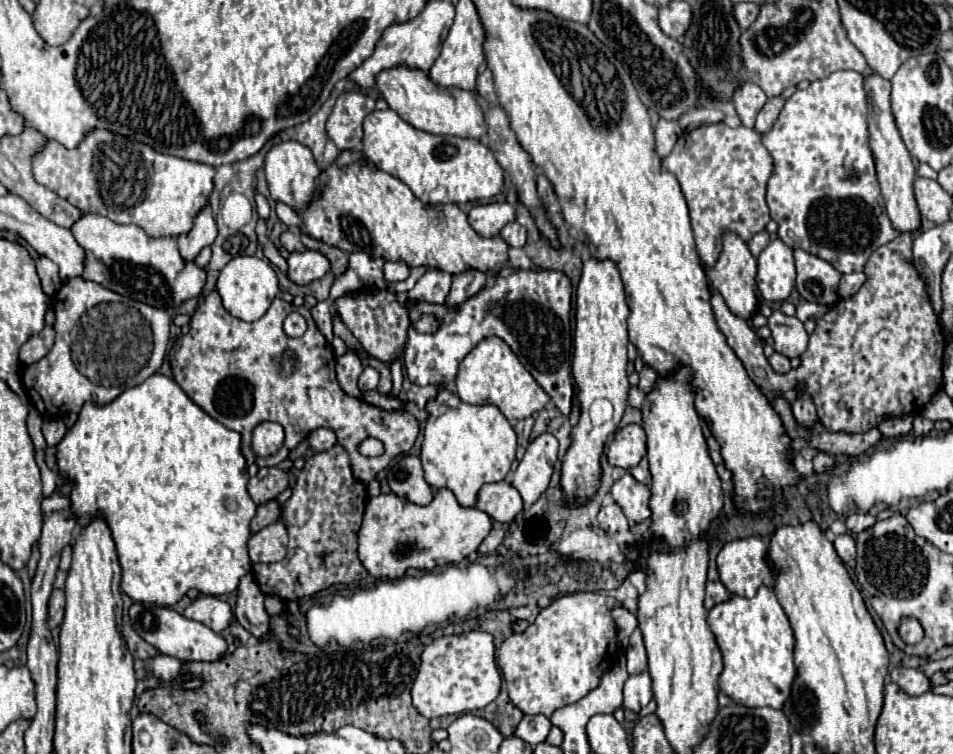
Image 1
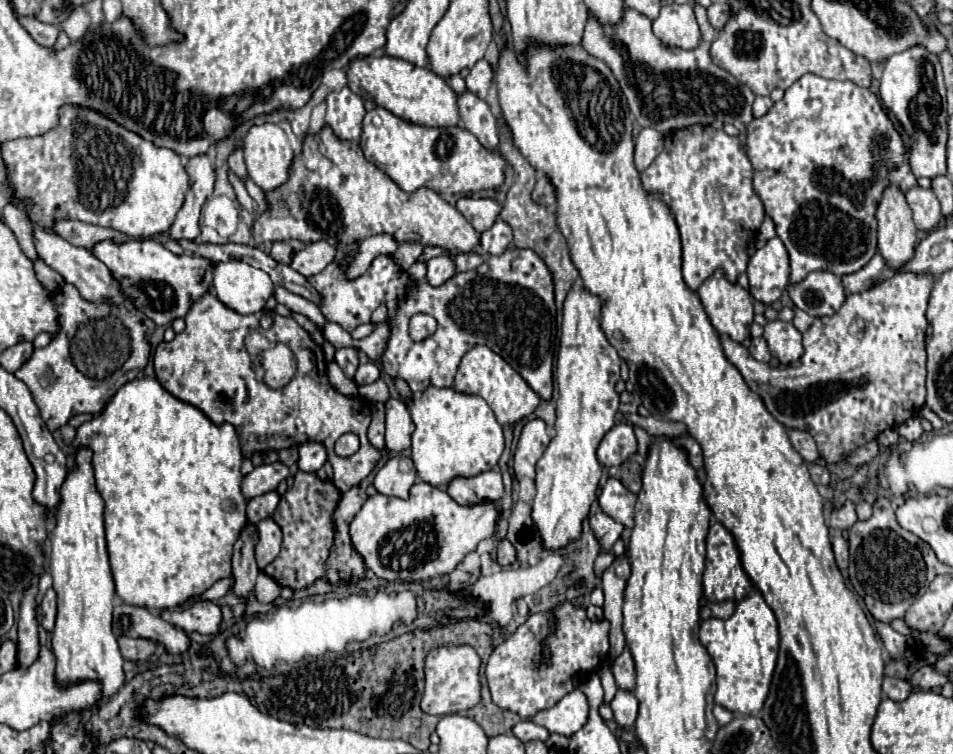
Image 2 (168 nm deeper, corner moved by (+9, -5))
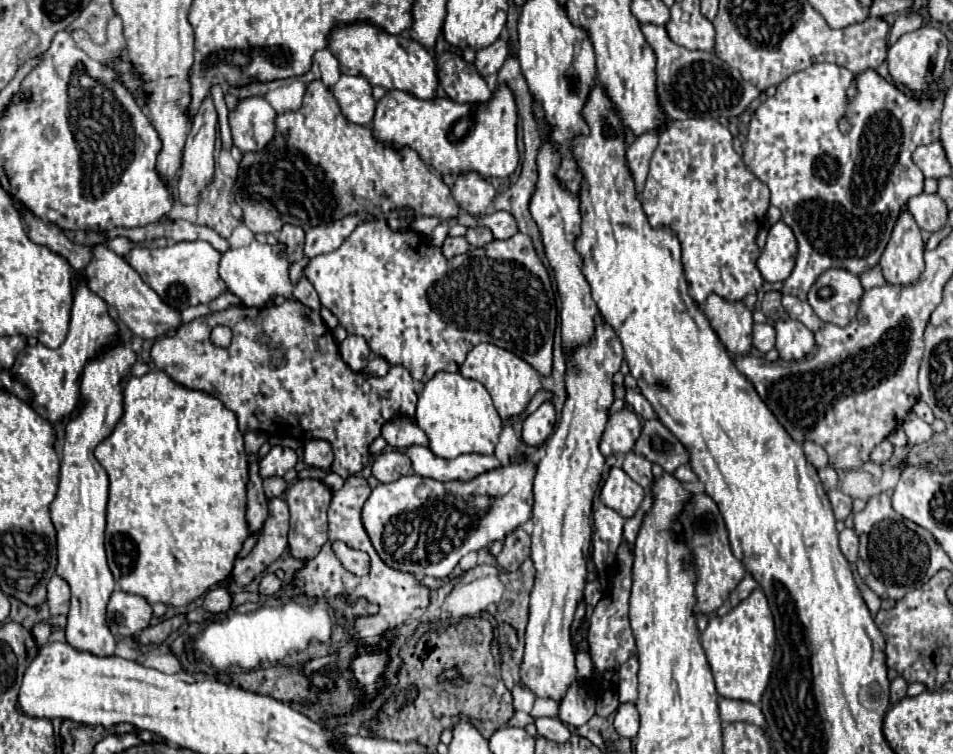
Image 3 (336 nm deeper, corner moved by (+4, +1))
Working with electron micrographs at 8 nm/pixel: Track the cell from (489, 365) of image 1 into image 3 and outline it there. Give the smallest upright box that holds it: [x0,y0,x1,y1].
[461,344,541,420]

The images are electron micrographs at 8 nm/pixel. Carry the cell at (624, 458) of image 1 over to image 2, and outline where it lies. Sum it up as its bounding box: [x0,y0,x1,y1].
[598,424,636,466]

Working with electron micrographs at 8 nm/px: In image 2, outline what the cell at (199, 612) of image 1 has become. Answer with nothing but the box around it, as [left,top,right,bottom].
[160,600,222,634]

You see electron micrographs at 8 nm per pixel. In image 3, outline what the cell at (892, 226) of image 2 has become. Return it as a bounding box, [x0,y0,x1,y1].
[879,206,925,284]

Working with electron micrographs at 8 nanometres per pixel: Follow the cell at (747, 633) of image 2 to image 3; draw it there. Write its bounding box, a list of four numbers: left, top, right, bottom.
[701,590,775,704]

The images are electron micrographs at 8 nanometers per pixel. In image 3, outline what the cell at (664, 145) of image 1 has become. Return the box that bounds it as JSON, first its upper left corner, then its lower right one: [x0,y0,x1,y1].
[627,130,659,192]

